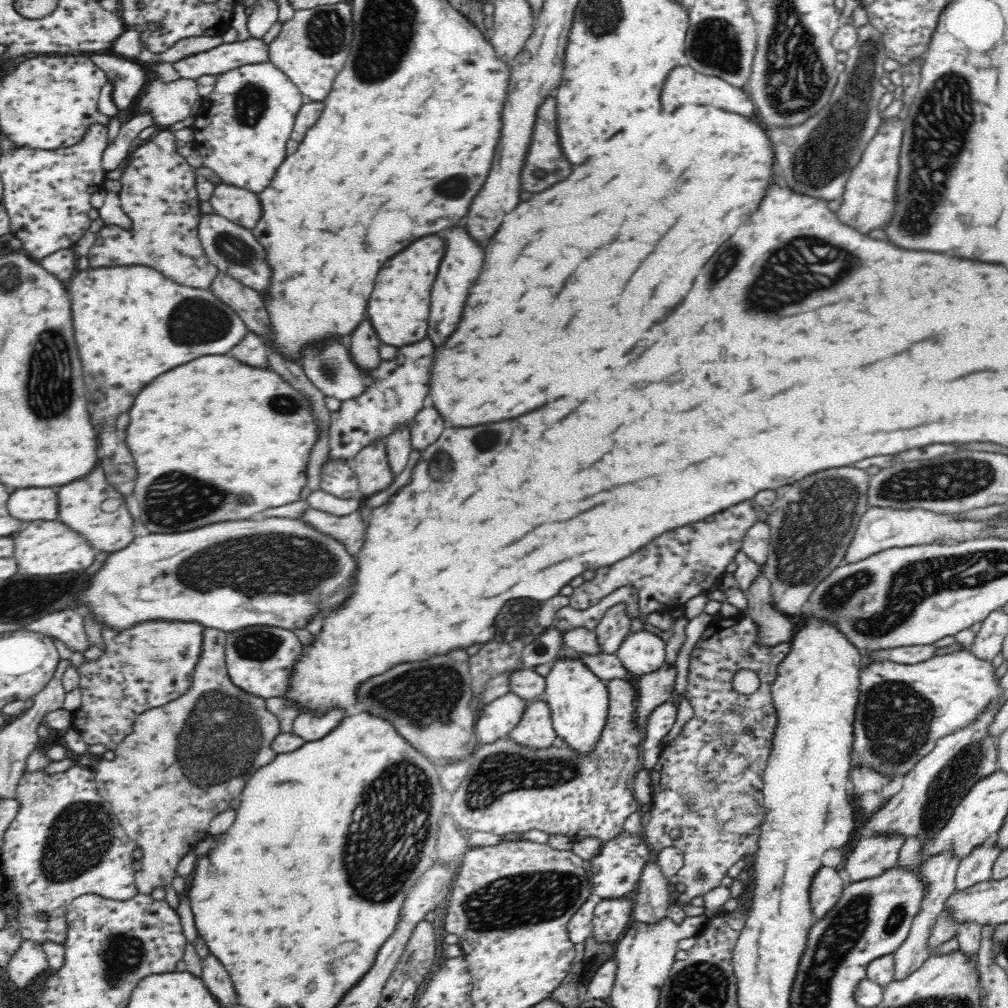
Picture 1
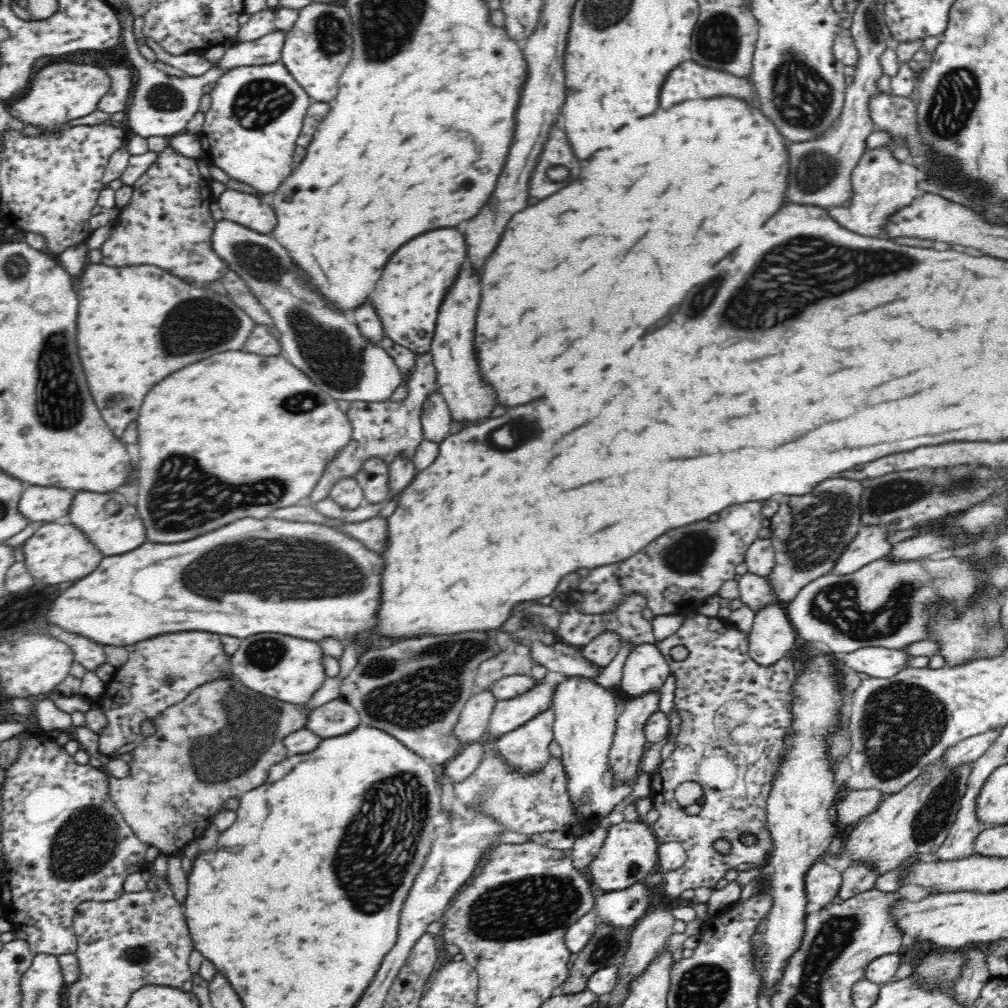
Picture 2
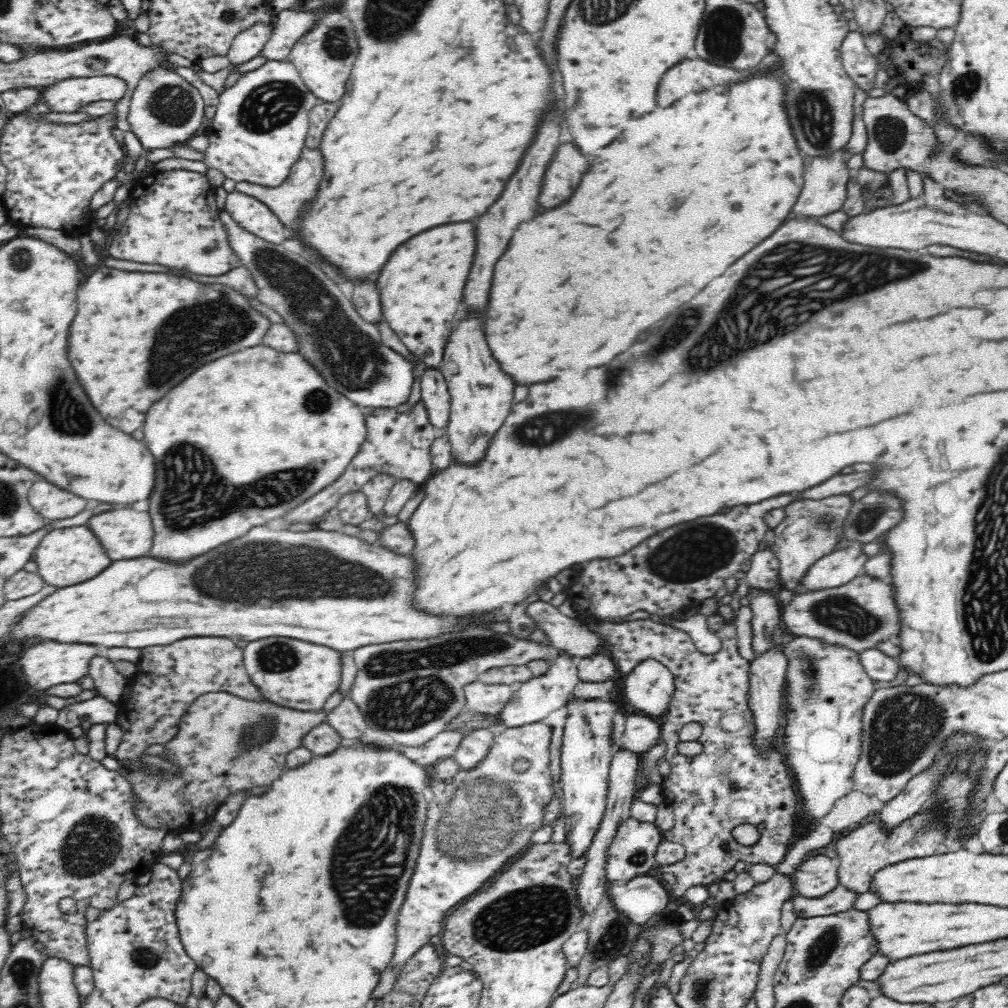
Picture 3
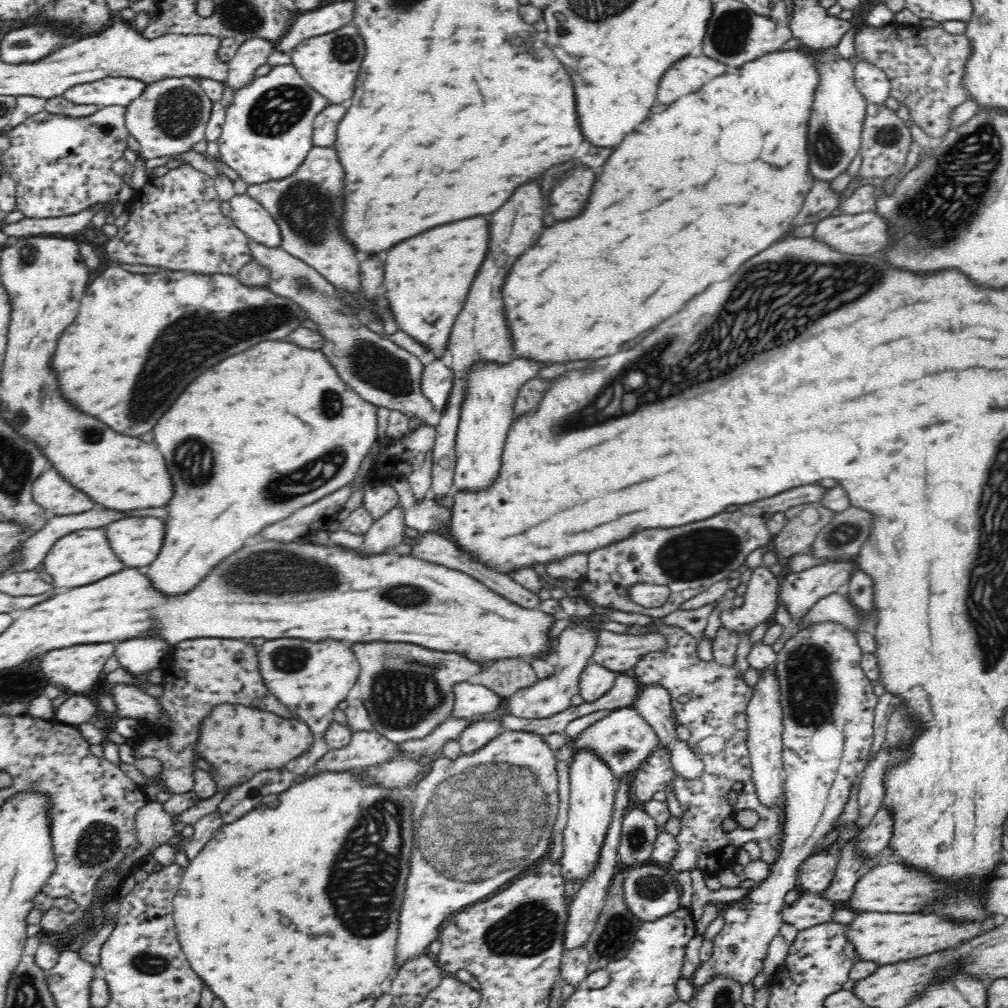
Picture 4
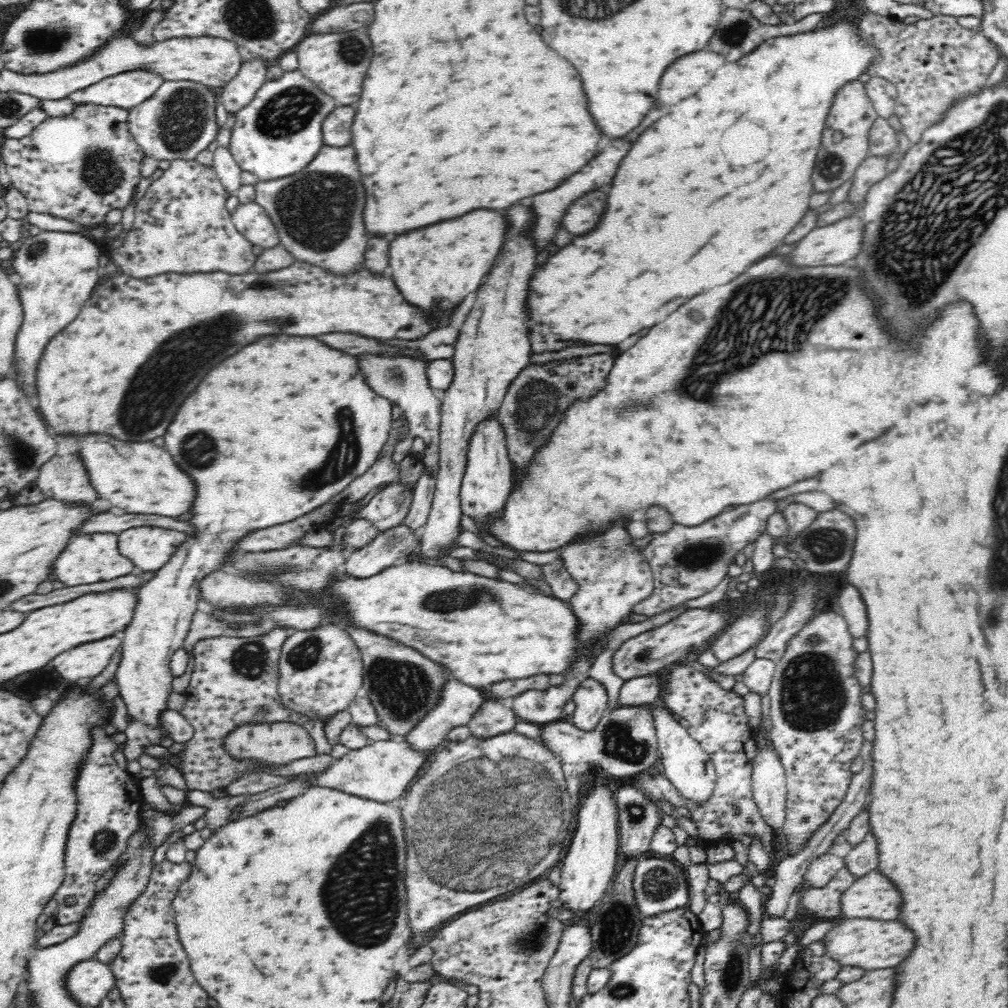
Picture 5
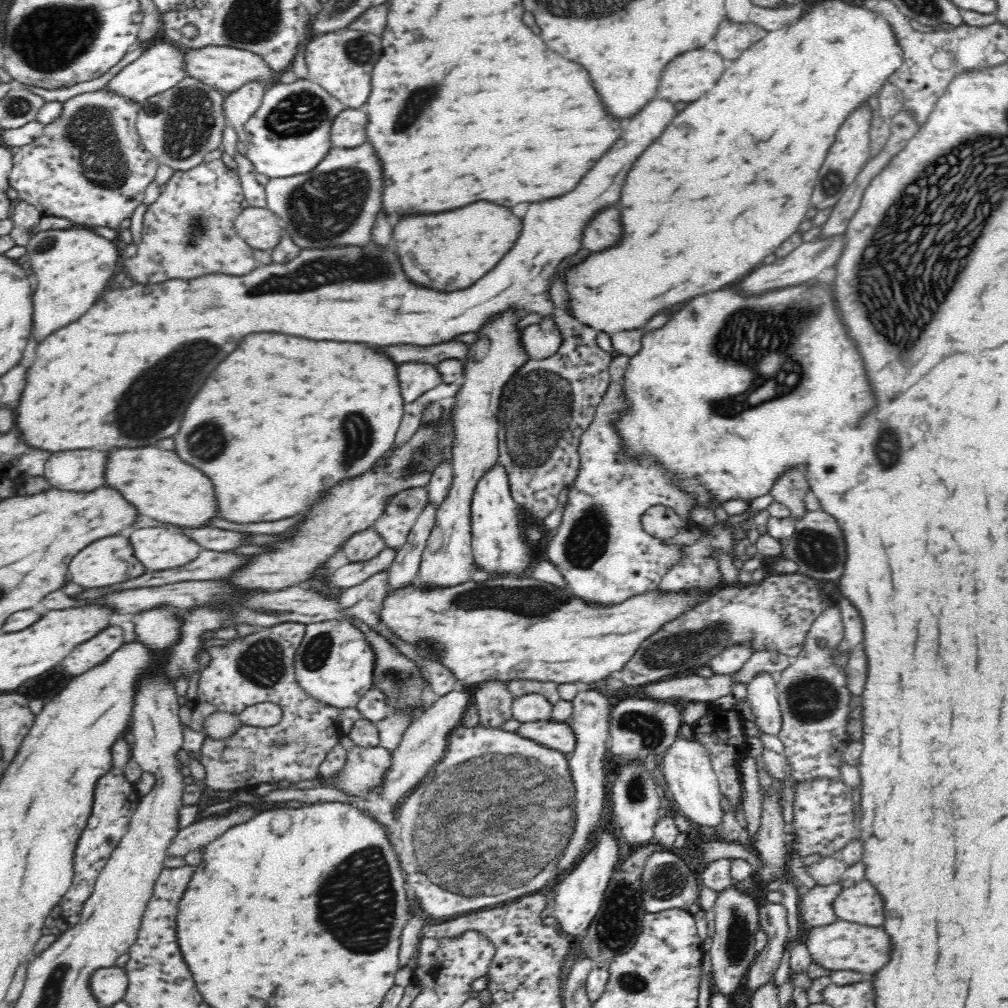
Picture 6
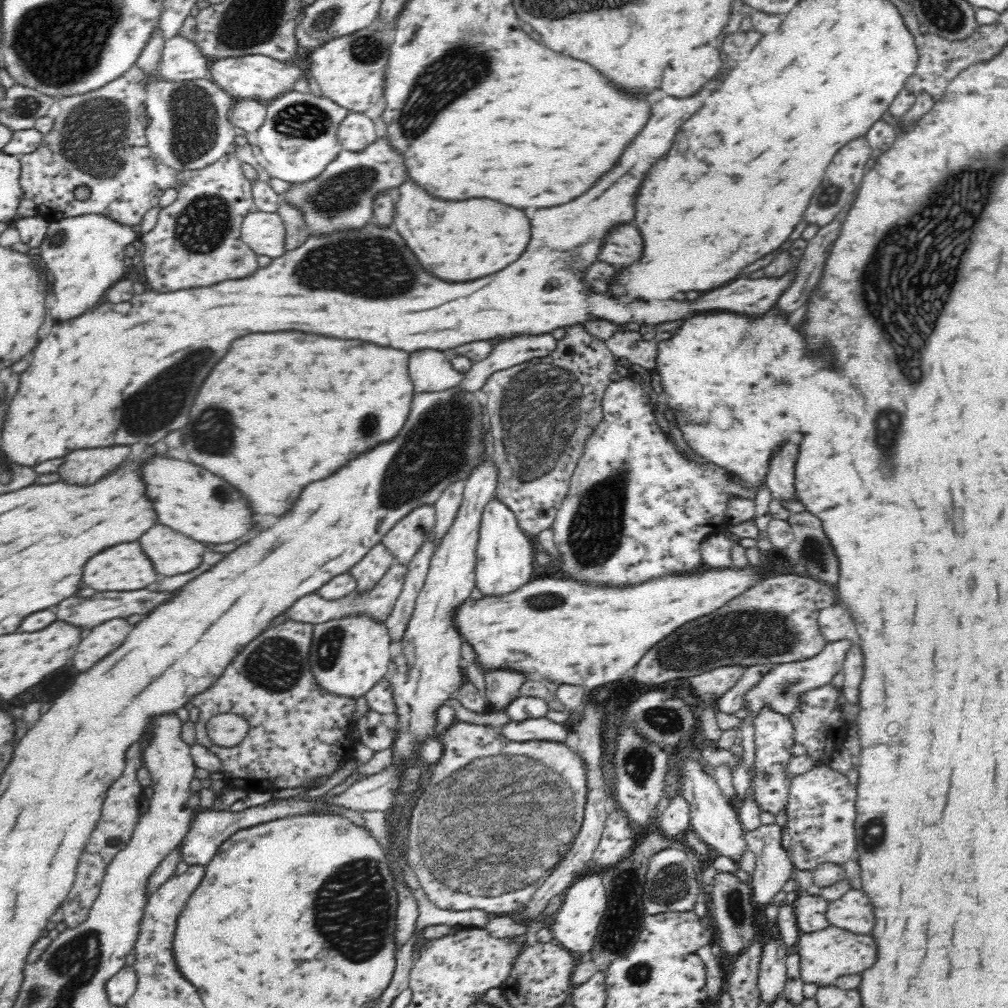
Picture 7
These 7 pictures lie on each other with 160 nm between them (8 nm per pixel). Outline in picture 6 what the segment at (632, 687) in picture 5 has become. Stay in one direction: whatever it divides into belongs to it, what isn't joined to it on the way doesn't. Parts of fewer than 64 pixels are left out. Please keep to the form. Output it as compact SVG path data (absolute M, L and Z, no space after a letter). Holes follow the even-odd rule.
M701 675L660 679L633 689L633 693L650 699L663 701L665 698L681 698L684 701L714 701L720 696L732 694L734 675L716 675L703 678Z

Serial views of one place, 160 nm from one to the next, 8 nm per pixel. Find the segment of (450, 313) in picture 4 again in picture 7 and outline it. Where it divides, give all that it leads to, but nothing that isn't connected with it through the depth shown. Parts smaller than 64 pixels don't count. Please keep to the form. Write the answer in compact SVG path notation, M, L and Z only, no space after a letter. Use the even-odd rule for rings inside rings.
M406 180L398 188L398 192L400 198L396 202L396 216L392 220L392 228L396 228L396 232L402 234L402 238L406 240L408 248L416 254L420 264L442 280L464 282L500 272L502 268L518 260L530 242L530 220L522 210L496 204L494 200L462 200L462 202L438 200L412 180Z

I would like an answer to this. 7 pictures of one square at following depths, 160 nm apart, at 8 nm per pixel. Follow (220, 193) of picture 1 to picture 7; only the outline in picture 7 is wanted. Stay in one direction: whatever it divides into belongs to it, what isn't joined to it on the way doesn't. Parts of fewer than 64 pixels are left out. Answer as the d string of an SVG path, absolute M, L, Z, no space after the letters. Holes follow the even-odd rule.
M256 211L244 217L241 239L257 256L272 259L282 256L285 247L286 229L282 217L276 212Z

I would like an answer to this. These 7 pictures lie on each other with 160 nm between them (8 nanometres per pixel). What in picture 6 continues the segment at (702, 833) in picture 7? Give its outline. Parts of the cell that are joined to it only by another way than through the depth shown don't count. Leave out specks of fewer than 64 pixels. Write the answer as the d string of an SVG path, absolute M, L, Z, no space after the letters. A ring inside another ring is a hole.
M678 737L658 764L667 786L674 797L674 811L686 817L694 827L714 827L716 831L722 826L724 812L717 774L713 771L712 759L703 744Z

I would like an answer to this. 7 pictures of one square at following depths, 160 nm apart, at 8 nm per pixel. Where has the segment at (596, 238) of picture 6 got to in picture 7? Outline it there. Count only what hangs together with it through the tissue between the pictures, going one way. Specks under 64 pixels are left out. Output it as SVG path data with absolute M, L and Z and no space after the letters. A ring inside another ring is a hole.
M626 224L616 228L608 238L604 239L599 258L616 266L616 268L628 268L640 262L644 252L644 242L636 226Z

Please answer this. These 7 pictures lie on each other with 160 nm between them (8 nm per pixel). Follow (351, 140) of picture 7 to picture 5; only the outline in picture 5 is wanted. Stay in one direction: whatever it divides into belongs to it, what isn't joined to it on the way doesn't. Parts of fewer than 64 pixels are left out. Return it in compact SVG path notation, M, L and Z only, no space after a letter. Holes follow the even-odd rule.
M339 106L332 111L323 122L324 144L342 148L348 146L352 140L350 128L356 116L356 110L350 106Z

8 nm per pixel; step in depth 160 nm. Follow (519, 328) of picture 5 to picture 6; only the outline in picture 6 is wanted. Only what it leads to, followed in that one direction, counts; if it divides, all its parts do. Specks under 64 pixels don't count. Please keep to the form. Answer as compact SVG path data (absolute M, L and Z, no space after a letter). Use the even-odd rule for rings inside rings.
M506 312L496 316L490 324L477 333L480 340L469 348L469 355L464 360L465 379L460 382L461 389L457 392L458 402L453 405L453 427L455 432L454 449L451 465L453 466L454 478L451 489L444 502L437 508L435 527L428 537L426 548L423 550L418 573L418 584L422 589L446 589L456 588L460 584L468 584L474 573L472 540L471 506L472 497L479 480L487 475L487 472L499 462L498 441L498 408L500 408L500 394L504 384L512 378L526 360L528 355L524 353L521 344L521 331L516 328L519 320L516 312Z

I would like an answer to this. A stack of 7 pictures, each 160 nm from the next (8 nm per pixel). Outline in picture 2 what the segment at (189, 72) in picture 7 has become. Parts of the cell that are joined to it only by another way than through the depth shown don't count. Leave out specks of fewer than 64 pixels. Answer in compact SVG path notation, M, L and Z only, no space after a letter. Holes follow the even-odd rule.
M57 63L46 66L31 80L28 90L12 104L10 115L30 126L42 126L56 131L60 124L82 118L97 110L98 102L110 90L111 78L107 70L91 64Z

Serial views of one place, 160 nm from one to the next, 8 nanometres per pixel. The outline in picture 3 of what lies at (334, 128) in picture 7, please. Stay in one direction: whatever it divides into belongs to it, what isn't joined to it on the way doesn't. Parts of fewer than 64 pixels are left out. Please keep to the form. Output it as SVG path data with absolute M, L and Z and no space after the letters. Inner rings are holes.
M269 60L260 68L244 73L233 86L219 94L218 110L206 130L209 140L209 147L205 150L208 166L217 168L237 183L261 184L270 188L282 184L302 154L309 131L309 114L320 103L289 60Z

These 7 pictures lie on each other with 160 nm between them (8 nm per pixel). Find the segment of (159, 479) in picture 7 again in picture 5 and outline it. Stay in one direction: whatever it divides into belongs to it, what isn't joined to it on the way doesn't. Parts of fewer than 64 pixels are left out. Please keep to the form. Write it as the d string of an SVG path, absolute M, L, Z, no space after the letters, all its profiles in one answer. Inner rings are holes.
M86 436L76 440L80 442L80 456L88 468L92 486L98 490L100 498L108 500L112 506L124 512L172 518L190 512L196 498L196 486L164 448L150 442L120 442L110 436Z

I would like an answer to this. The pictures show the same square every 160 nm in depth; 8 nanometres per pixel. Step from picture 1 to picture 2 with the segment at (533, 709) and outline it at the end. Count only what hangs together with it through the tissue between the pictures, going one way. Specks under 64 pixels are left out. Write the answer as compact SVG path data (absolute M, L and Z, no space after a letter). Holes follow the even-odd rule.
M550 708L522 726L491 740L498 757L512 773L535 775L548 762L550 742L553 740L555 712Z

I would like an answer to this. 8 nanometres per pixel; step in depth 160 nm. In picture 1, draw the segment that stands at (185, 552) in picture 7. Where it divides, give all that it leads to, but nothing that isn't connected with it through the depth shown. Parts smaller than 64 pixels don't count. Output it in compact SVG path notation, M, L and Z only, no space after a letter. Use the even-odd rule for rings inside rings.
M100 464L83 479L62 485L57 488L59 493L58 520L62 520L73 531L79 532L98 552L113 553L126 548L134 539L132 527L134 519L130 511L125 507L125 502L116 508L115 512L103 512L102 502L116 498L120 500L124 496L107 480Z

